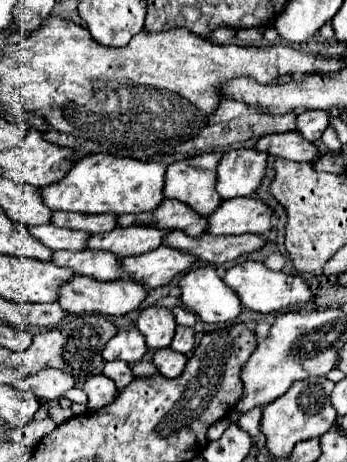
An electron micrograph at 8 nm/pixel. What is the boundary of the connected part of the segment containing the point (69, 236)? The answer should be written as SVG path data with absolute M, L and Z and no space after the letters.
M40 224L40 226L30 226L28 232L46 244L50 250L84 250L86 248L86 238L90 236L88 232L74 232L66 228L58 228L52 224Z

